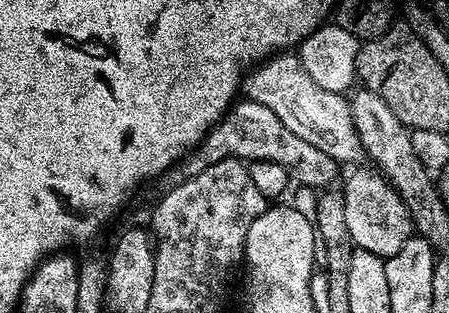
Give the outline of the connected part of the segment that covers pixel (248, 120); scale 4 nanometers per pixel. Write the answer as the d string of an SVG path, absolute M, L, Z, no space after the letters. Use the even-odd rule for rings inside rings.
M247 99L237 100L219 124L212 126L200 144L189 152L183 162L183 176L198 175L206 171L206 167L224 161L227 157L235 157L248 163L281 165L297 186L306 189L324 191L337 184L337 161L330 159L330 155L323 151L318 151L318 147L306 143L306 139L298 139L298 135L294 135L294 131L287 129L282 124L282 119L278 119L278 115L270 111L270 107L262 107L262 103L254 103Z

